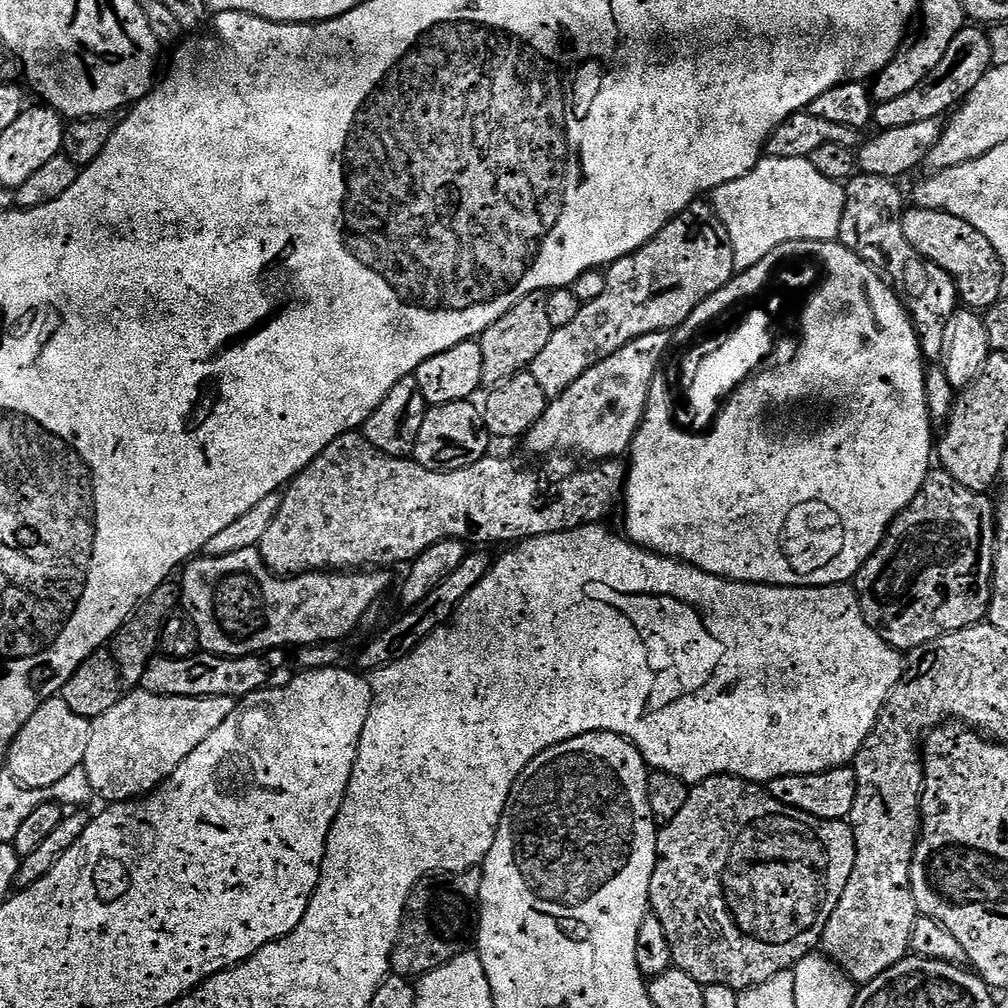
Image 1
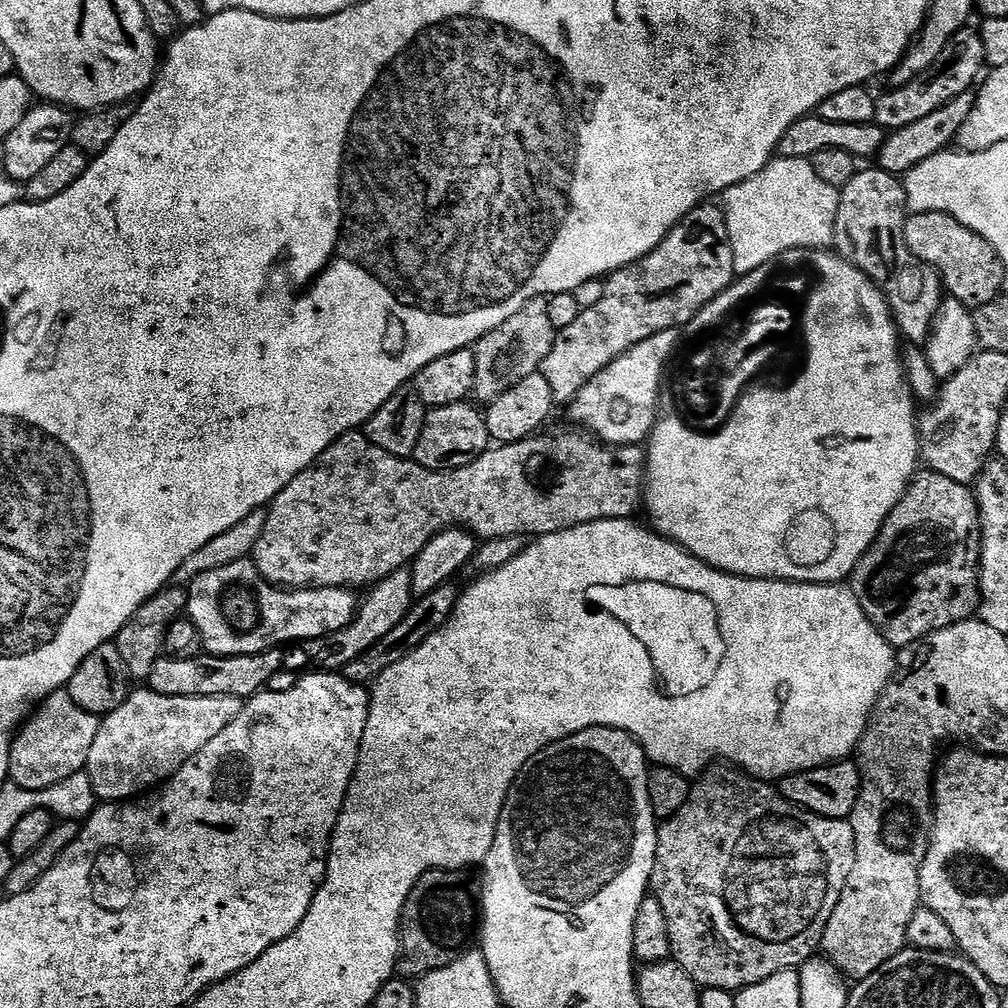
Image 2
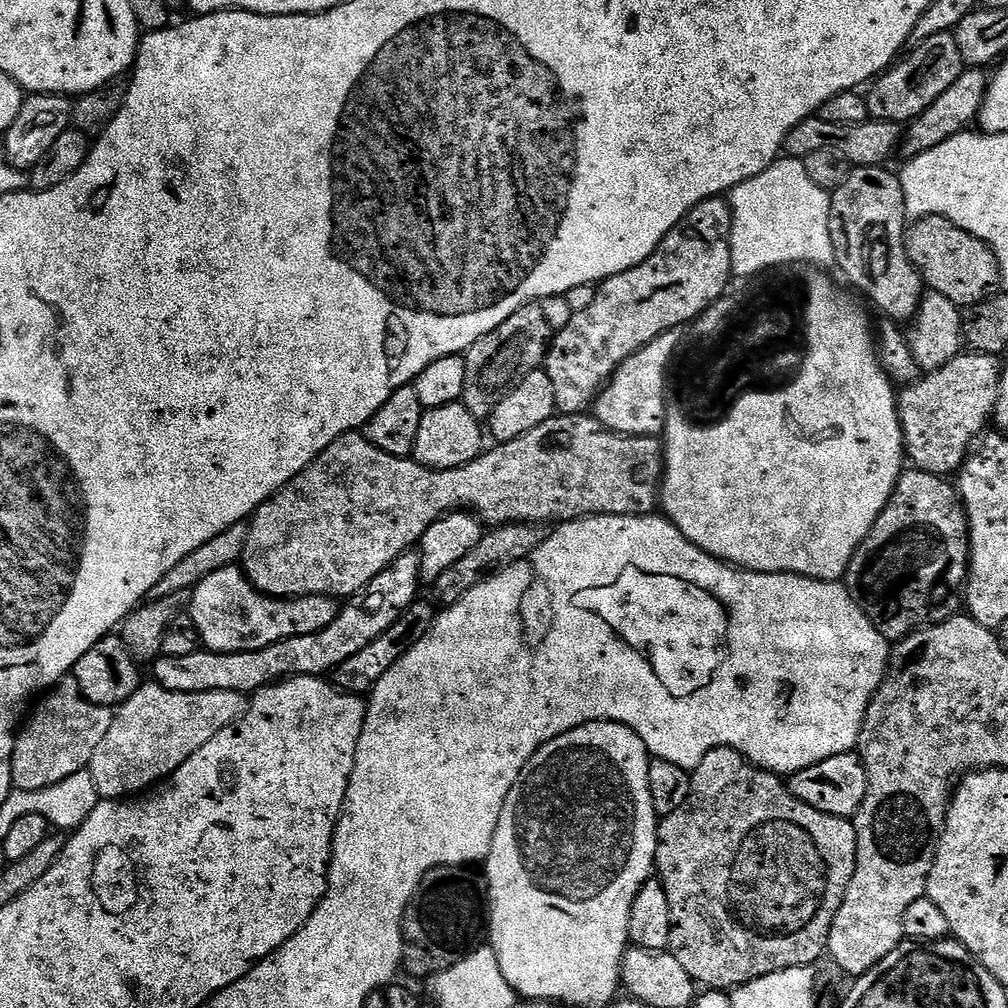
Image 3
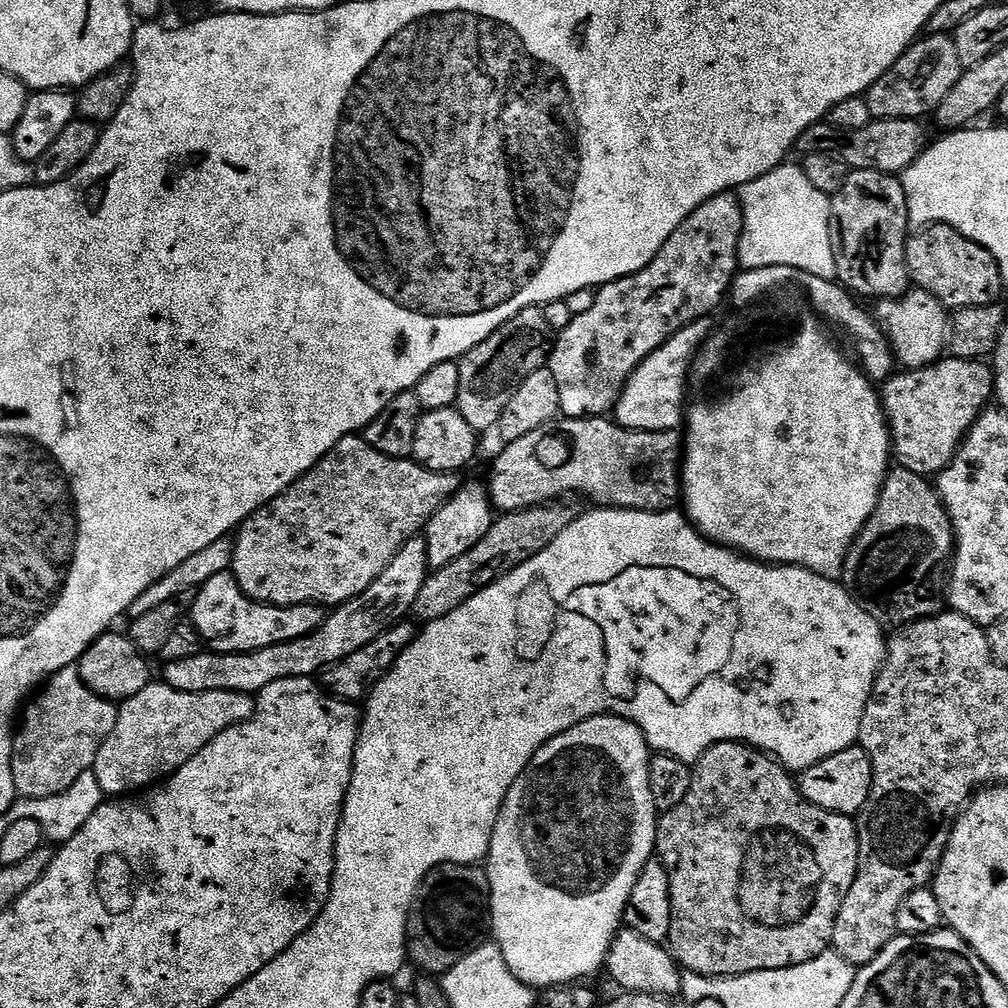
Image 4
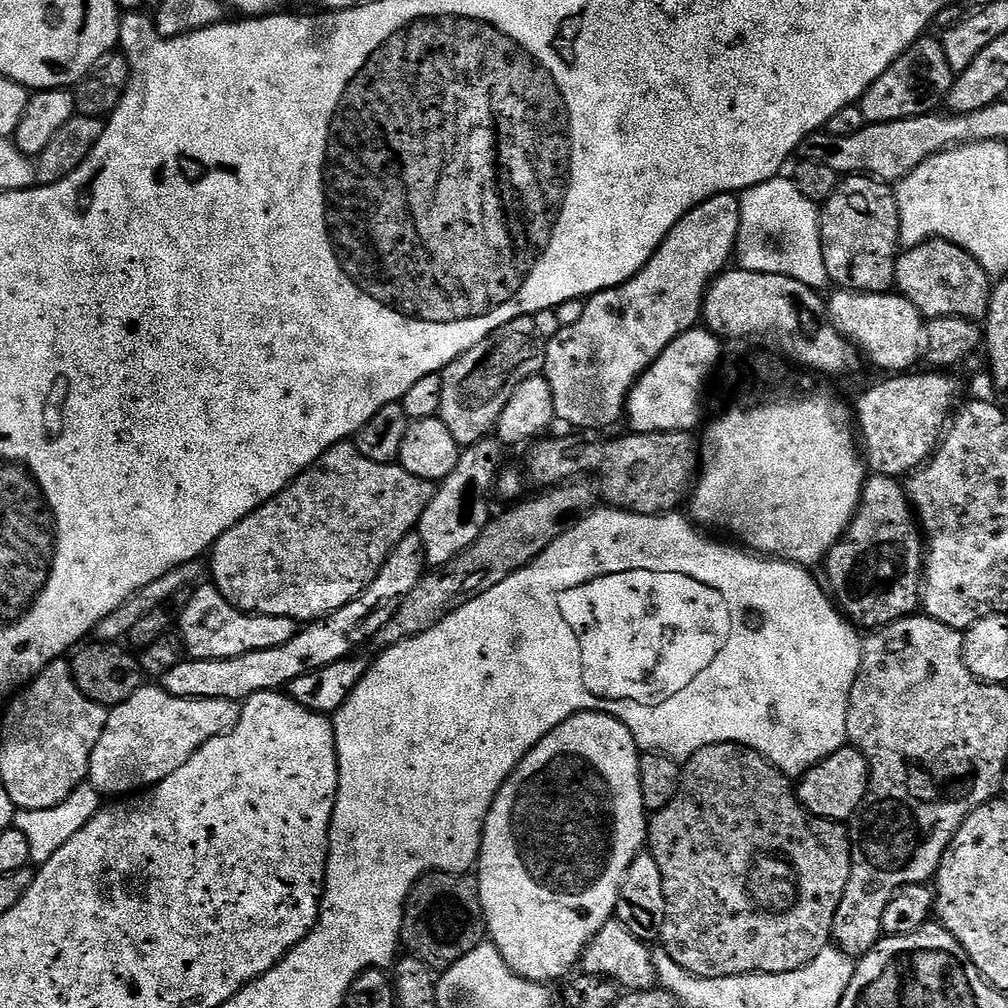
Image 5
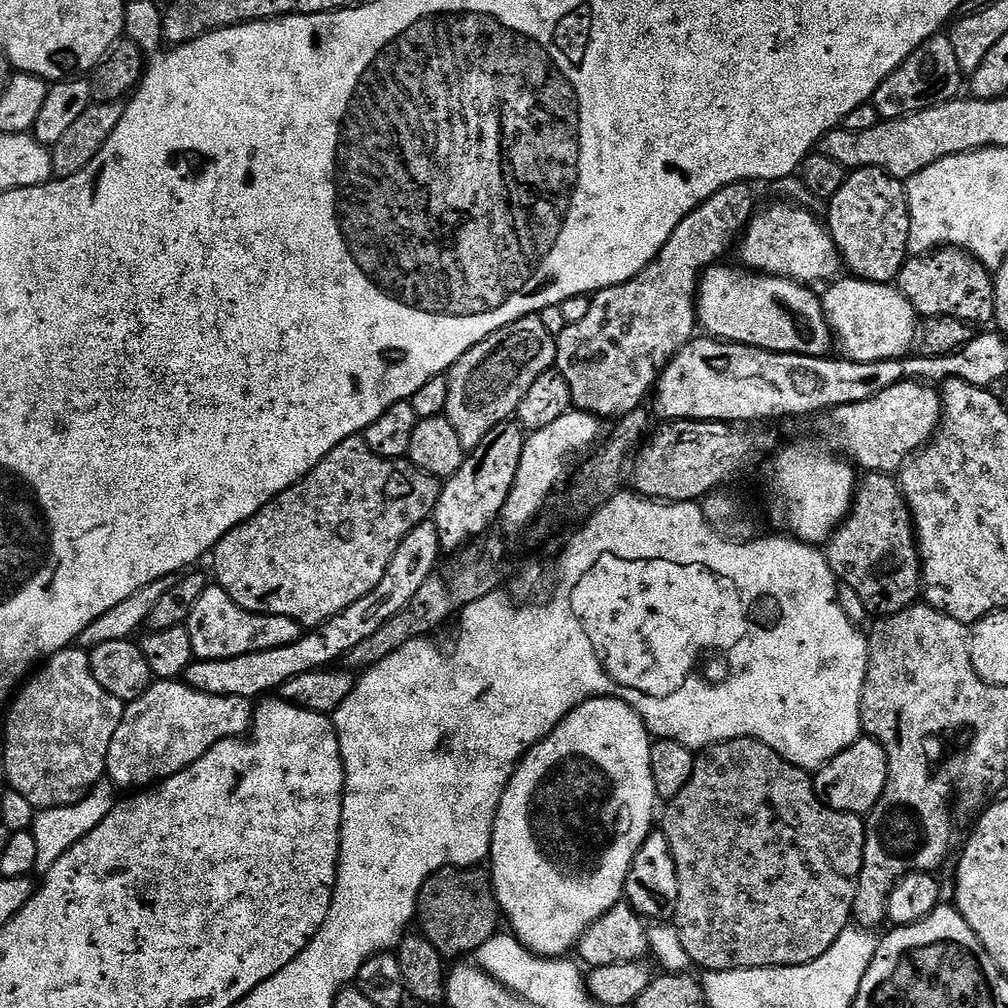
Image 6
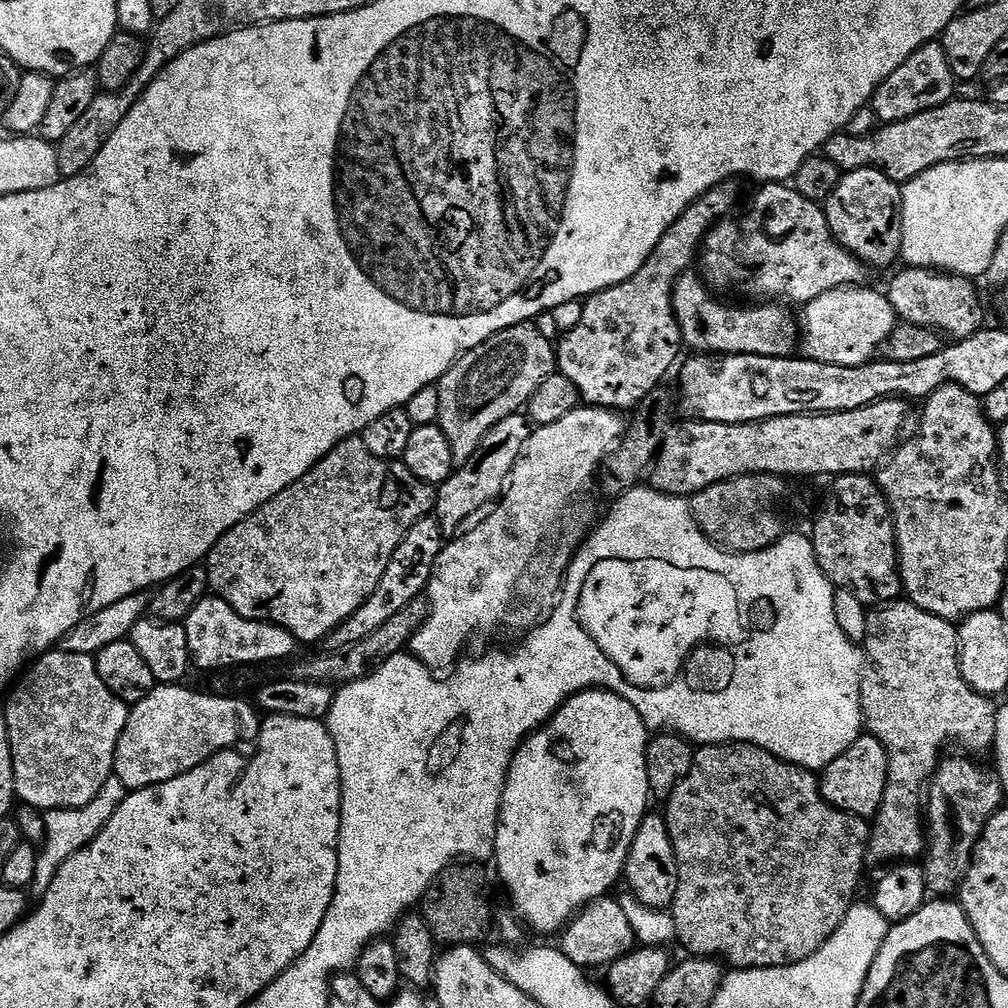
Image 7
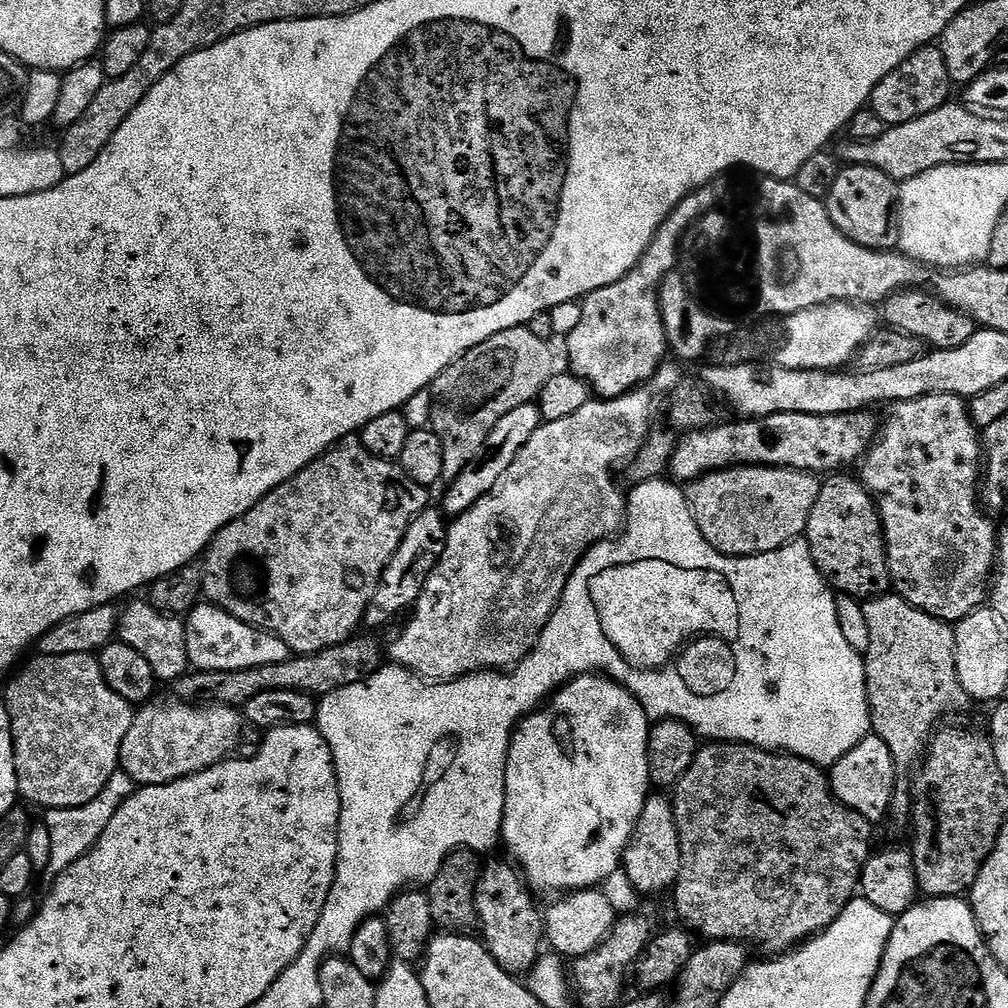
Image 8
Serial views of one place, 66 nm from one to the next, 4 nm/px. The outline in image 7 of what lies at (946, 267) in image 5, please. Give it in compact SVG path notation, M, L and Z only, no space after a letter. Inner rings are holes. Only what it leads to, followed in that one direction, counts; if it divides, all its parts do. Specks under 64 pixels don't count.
M905 267L886 287L890 306L905 324L917 324L923 328L934 328L953 341L965 340L981 331L984 324L984 308L971 279L955 276L935 268Z

